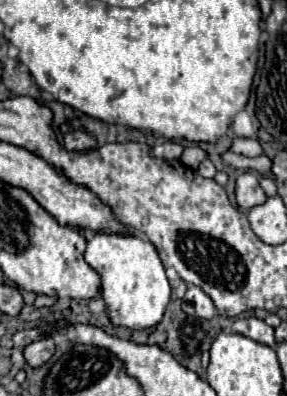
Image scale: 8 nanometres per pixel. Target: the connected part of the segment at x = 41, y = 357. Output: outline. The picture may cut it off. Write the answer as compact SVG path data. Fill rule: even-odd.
M45 336L43 340L37 340L37 342L31 342L29 346L25 346L23 354L31 368L41 368L55 354L55 342L51 336Z

